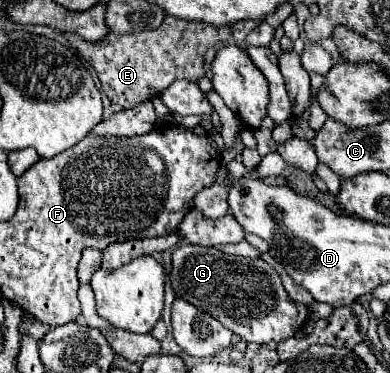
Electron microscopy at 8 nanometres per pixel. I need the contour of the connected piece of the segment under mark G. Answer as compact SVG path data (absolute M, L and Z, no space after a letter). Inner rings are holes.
M186 244L172 254L172 288L178 298L214 316L222 326L246 342L268 344L292 338L306 322L306 308L286 294L280 276L264 260L224 254L216 248Z

